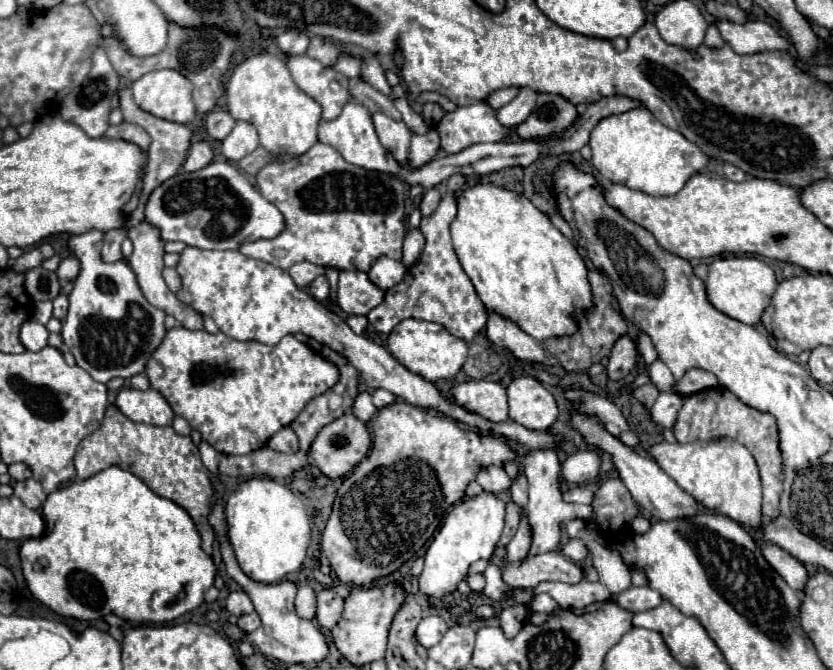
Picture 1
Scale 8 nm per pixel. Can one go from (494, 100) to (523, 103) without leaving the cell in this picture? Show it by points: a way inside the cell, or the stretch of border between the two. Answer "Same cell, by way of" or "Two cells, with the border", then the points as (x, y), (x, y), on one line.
Two cells, with the border (496, 110), (499, 110), (501, 107), (504, 107), (505, 105), (507, 105), (507, 103), (510, 103), (515, 97), (517, 97), (519, 88)

